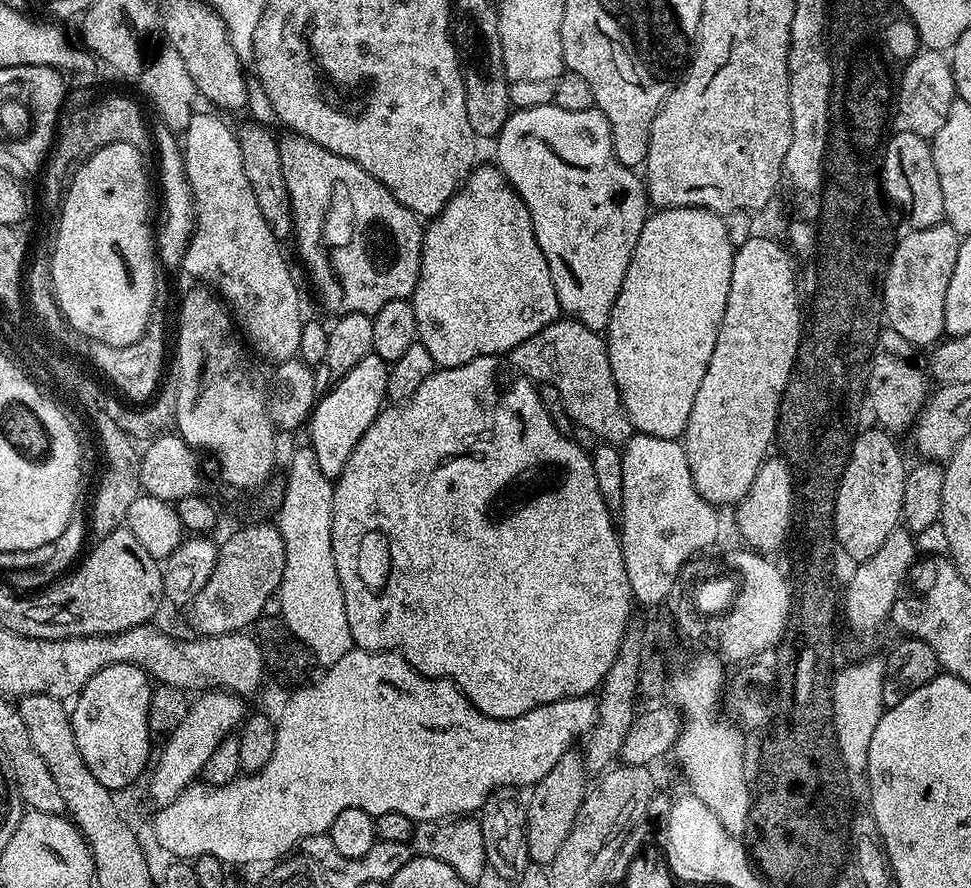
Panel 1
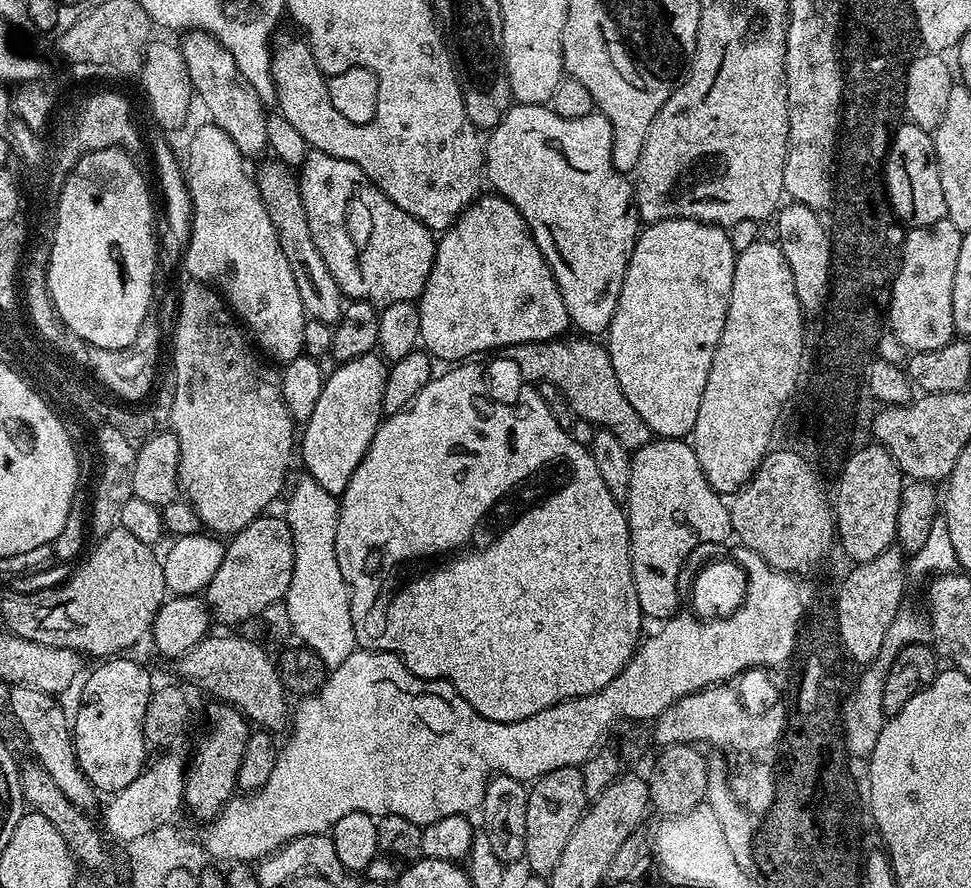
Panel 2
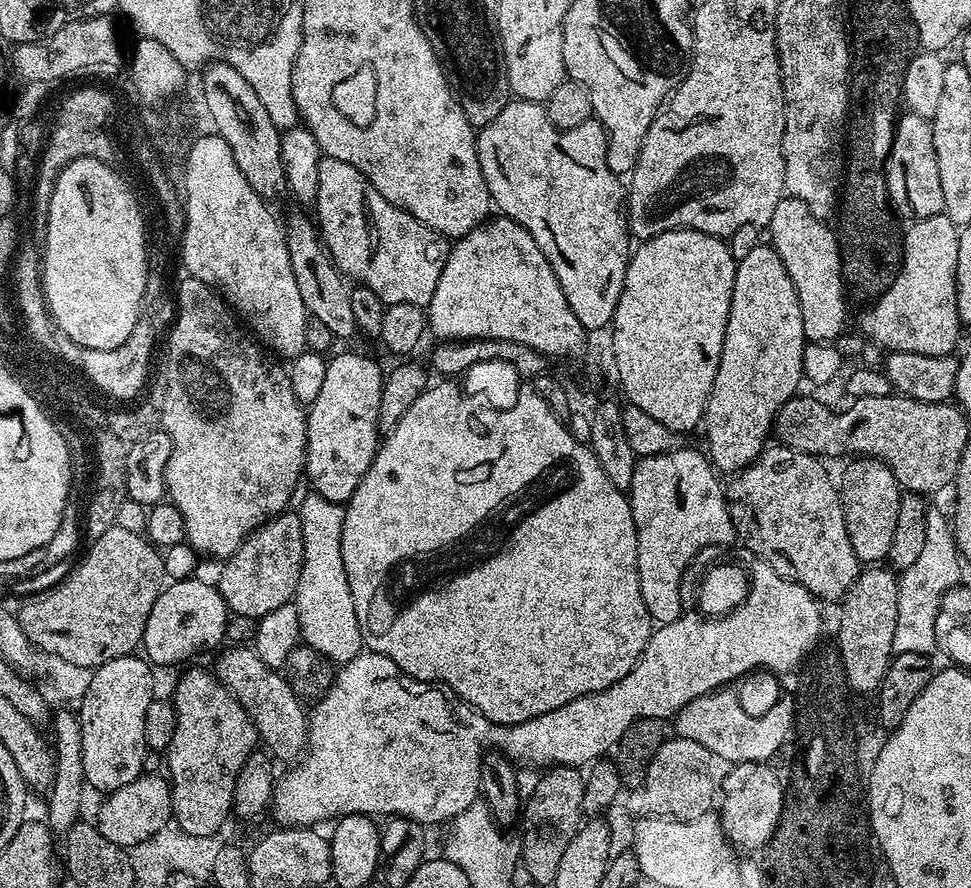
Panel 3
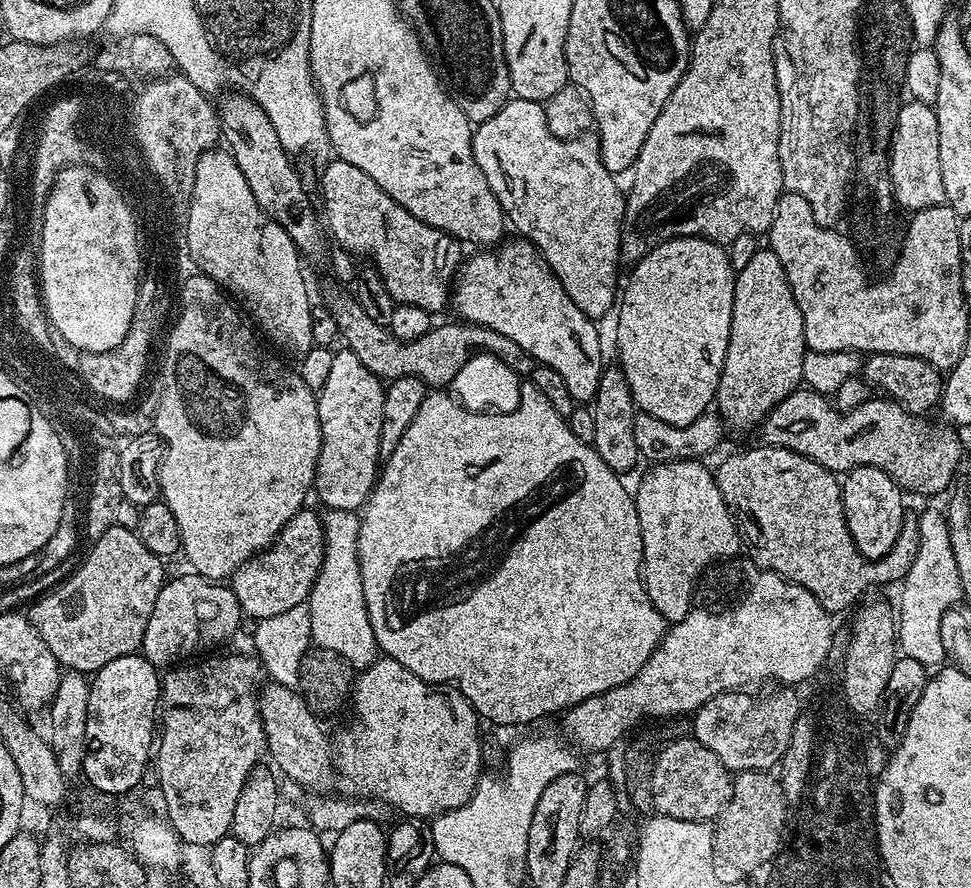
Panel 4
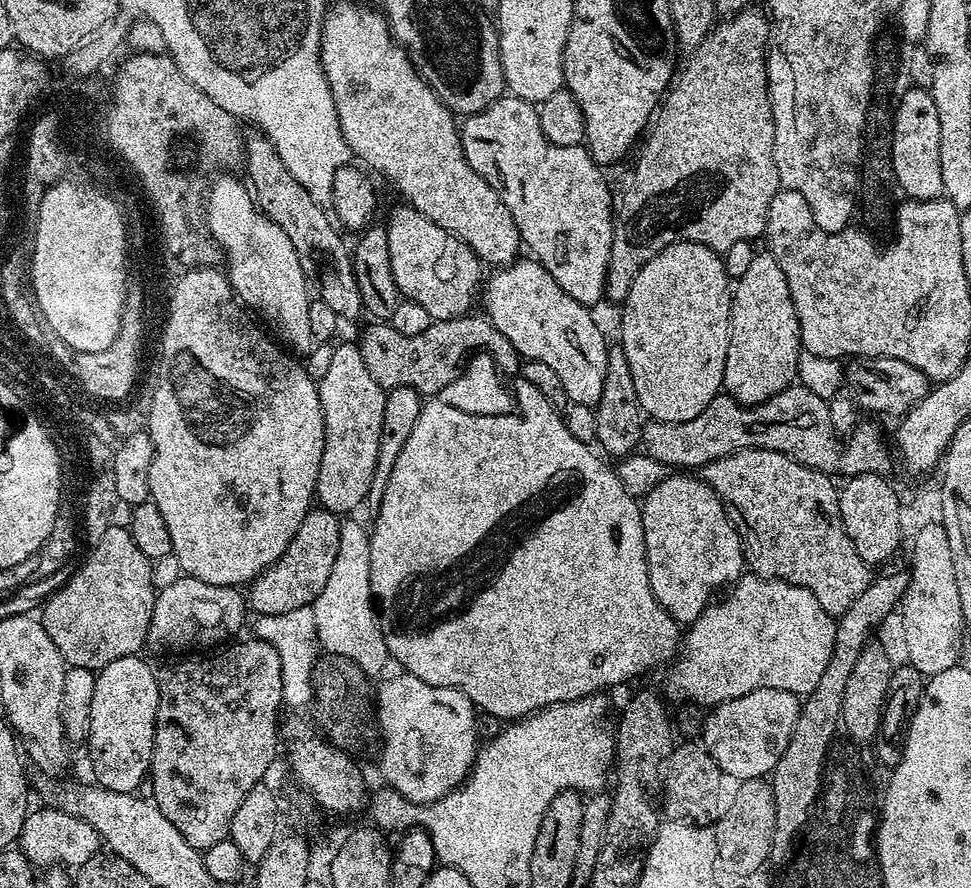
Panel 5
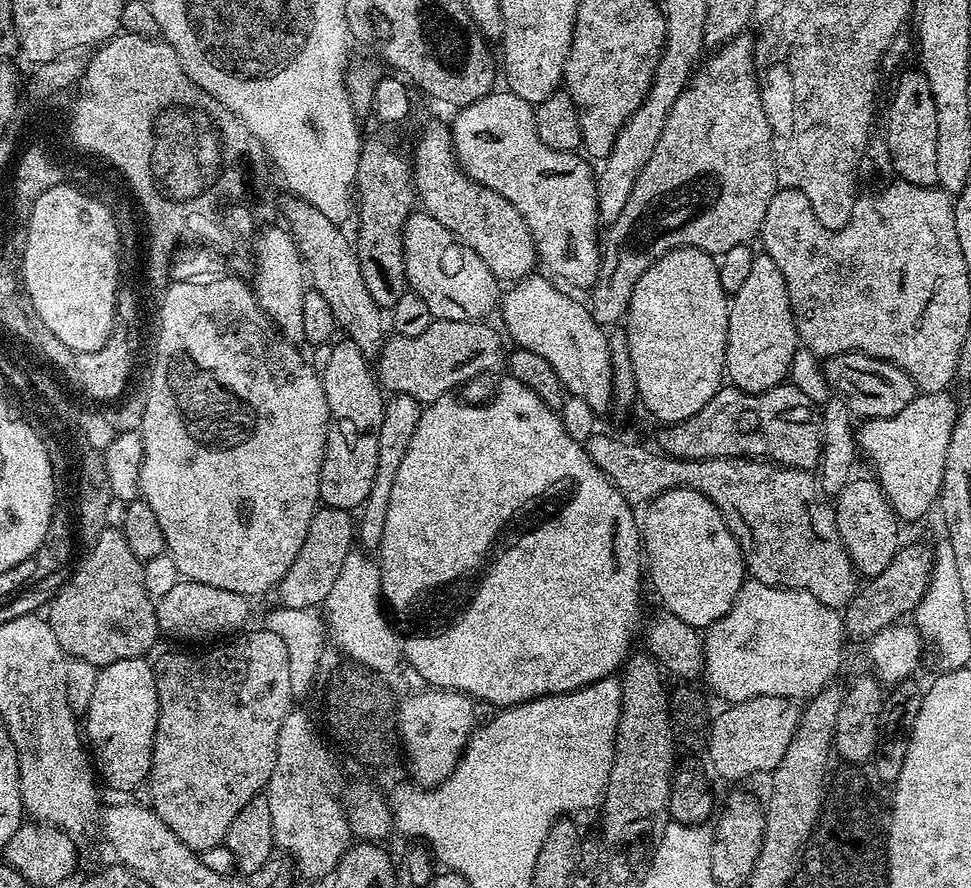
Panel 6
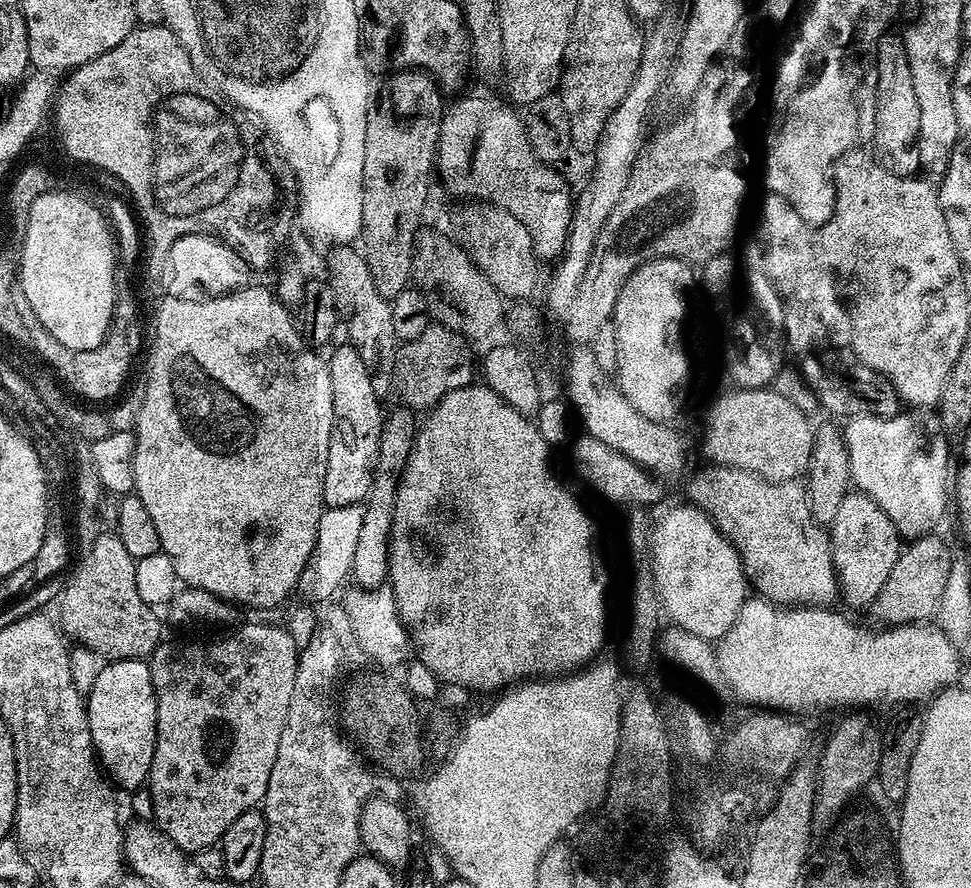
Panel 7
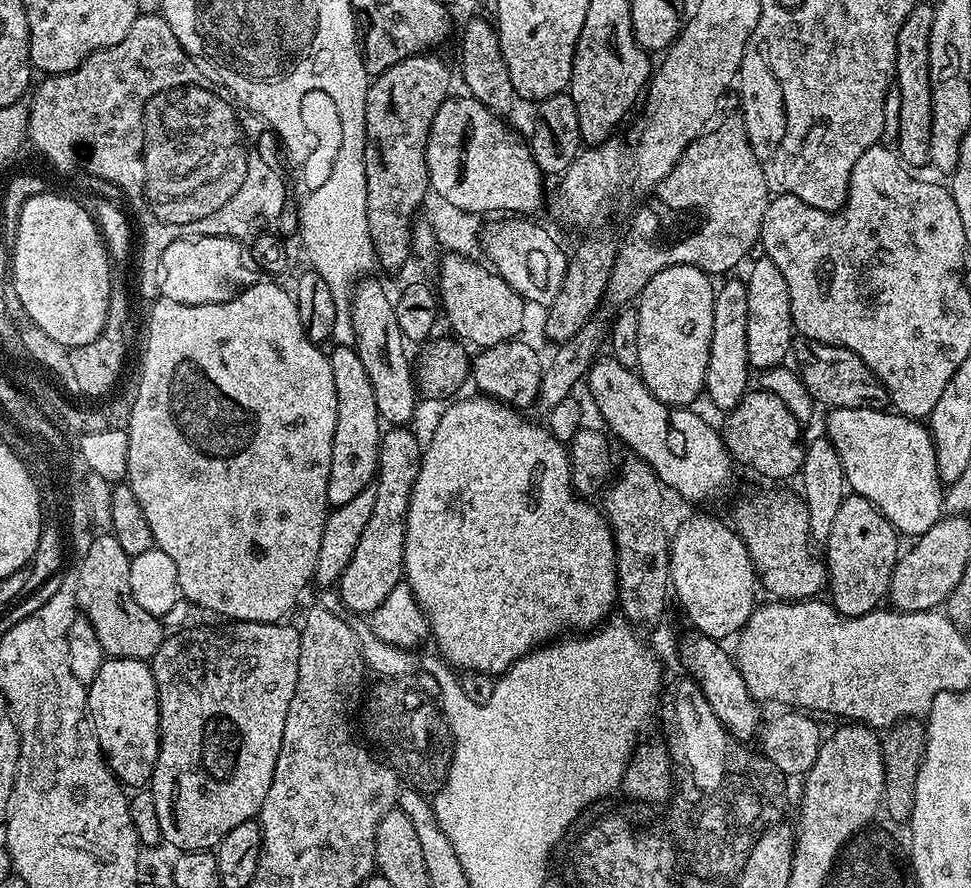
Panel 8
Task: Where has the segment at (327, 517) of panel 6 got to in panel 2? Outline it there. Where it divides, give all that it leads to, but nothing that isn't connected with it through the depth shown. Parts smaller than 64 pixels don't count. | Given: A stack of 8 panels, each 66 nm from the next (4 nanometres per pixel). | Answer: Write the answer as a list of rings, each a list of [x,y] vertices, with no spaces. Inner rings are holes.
[[[265,514],[254,518],[254,522],[247,524],[229,539],[232,541],[227,541],[222,566],[218,566],[218,574],[214,574],[206,589],[207,607],[217,621],[220,619],[224,624],[240,624],[243,620],[256,620],[272,603],[283,601],[288,592],[294,570],[294,538],[287,519],[283,515],[272,515]]]

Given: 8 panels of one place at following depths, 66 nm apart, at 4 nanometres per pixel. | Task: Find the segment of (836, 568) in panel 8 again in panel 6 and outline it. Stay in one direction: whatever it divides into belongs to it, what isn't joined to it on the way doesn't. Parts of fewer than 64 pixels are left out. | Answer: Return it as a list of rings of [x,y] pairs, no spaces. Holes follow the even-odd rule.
[[[853,478],[834,500],[836,529],[840,531],[840,542],[852,559],[852,564],[861,577],[871,578],[882,574],[886,566],[902,547],[900,540],[901,521],[890,506],[886,494],[875,479]]]

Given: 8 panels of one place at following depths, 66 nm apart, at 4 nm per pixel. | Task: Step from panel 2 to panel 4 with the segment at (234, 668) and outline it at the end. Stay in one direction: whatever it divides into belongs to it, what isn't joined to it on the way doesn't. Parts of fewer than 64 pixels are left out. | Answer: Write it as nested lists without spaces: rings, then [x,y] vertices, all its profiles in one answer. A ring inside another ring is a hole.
[[[279,686],[269,687],[258,700],[260,721],[264,723],[267,755],[272,755],[273,762],[285,772],[283,775],[287,779],[317,793],[327,793],[337,776],[334,771],[333,741],[332,744],[328,741],[328,736],[320,725],[323,723],[309,708],[308,701],[299,691]]]

